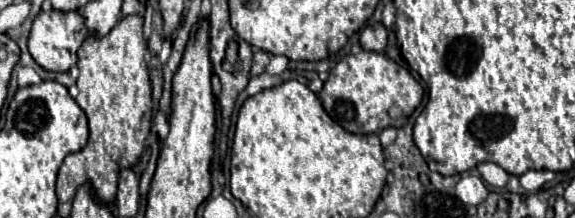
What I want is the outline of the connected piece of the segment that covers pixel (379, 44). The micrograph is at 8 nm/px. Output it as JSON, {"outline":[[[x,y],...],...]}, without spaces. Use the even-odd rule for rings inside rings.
{"outline":[[[381,22],[365,26],[365,30],[361,32],[361,46],[365,50],[383,52],[385,46],[387,46],[387,30],[385,30],[385,26]]]}

